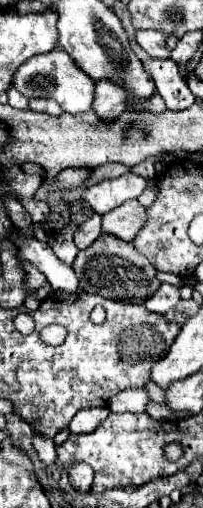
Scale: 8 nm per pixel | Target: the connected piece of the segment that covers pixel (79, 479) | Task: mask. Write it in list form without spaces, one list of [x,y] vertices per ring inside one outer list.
[[[75,462],[67,468],[67,474],[69,474],[71,486],[77,486],[79,492],[91,492],[91,482],[93,482],[91,466],[87,466],[83,462]]]

